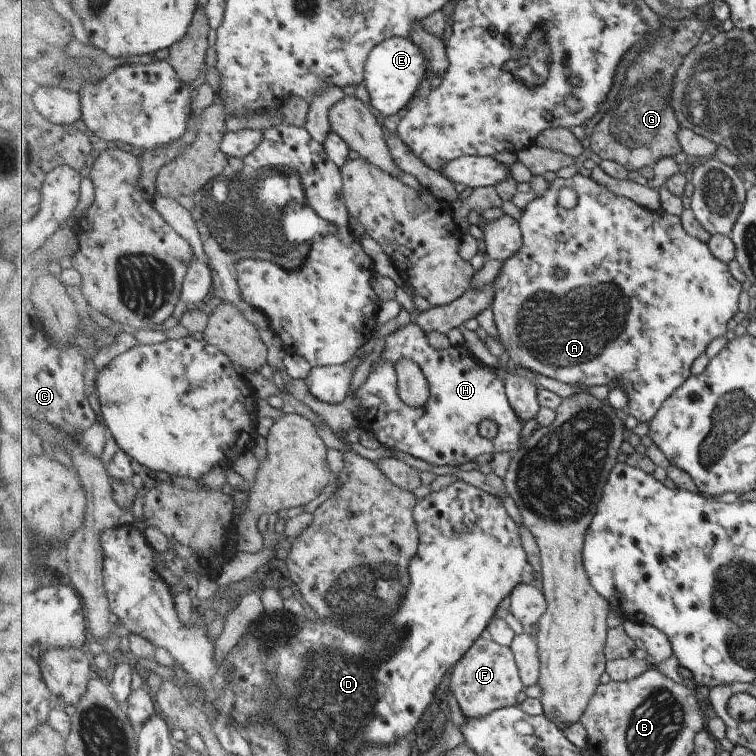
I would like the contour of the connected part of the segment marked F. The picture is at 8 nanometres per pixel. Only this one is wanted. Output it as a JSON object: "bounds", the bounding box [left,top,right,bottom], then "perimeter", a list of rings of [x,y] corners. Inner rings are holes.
{"bounds":[450,635,527,718],"perimeter":[[[488,635],[480,637],[475,642],[453,668],[451,675],[450,690],[463,716],[467,718],[481,718],[501,708],[520,706],[517,704],[517,696],[527,688],[520,675],[514,651],[509,646],[494,642]]]}

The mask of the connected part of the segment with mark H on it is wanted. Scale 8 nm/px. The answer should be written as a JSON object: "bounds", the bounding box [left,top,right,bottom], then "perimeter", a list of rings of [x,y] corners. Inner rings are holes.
{"bounds":[357,321,525,466],"perimeter":[[[415,321],[409,322],[406,326],[401,326],[399,330],[385,338],[385,347],[380,357],[371,366],[366,381],[357,389],[357,396],[363,402],[363,408],[367,408],[367,414],[358,418],[359,428],[374,434],[374,437],[384,446],[391,449],[397,449],[402,453],[407,453],[414,458],[421,459],[433,466],[449,465],[459,466],[473,462],[479,454],[497,454],[507,453],[513,455],[515,451],[521,450],[523,441],[519,440],[521,430],[525,422],[519,418],[515,408],[506,394],[506,382],[499,379],[495,370],[487,364],[483,364],[475,359],[470,352],[461,346],[452,346],[445,352],[435,350],[427,334],[415,324]],[[401,360],[413,360],[417,362],[431,386],[431,398],[425,406],[412,408],[407,406],[399,397],[398,392],[398,373],[396,372],[397,362]],[[488,419],[497,424],[497,436],[493,440],[488,440],[479,434],[479,424]]]}

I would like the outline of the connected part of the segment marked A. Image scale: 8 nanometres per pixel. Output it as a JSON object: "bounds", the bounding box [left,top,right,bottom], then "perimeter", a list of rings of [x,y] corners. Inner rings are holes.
{"bounds":[493,173,741,423],"perimeter":[[[576,173],[572,178],[563,180],[555,179],[549,184],[543,196],[533,200],[524,210],[519,220],[524,244],[518,254],[505,261],[501,274],[494,281],[495,302],[493,312],[501,341],[509,353],[509,358],[517,366],[558,380],[564,384],[581,384],[586,386],[603,386],[619,388],[628,398],[623,414],[629,414],[638,423],[650,423],[655,414],[662,410],[663,404],[679,390],[687,378],[691,377],[693,362],[705,354],[709,342],[716,338],[725,337],[729,320],[739,312],[739,296],[741,296],[741,282],[735,280],[729,266],[718,260],[711,252],[709,244],[691,236],[683,227],[682,218],[668,214],[664,211],[654,212],[637,204],[625,196],[616,196],[607,186],[601,186],[592,177],[587,178],[583,174]],[[563,188],[570,188],[577,194],[577,204],[567,210],[559,204],[559,192]],[[557,266],[565,270],[565,278],[557,280],[555,270]]]}

